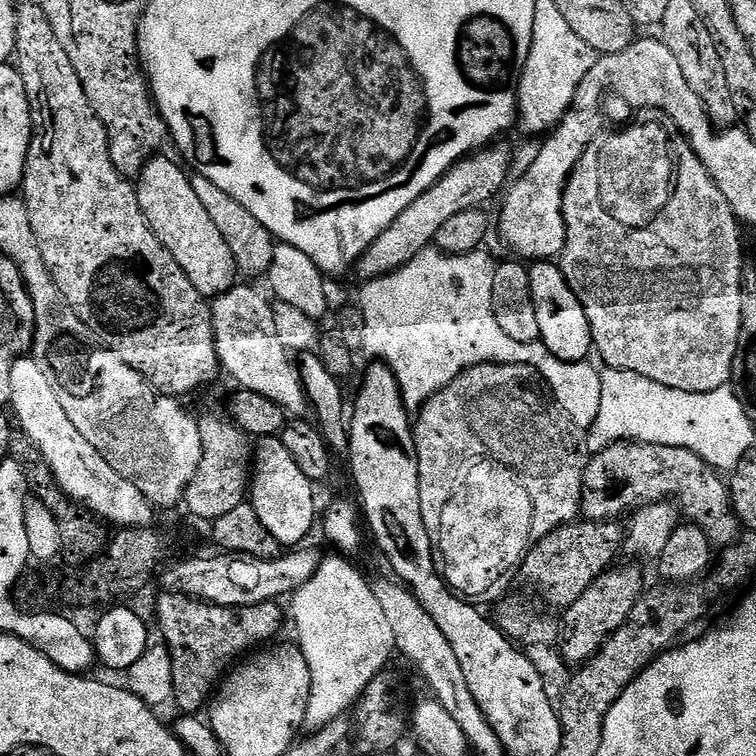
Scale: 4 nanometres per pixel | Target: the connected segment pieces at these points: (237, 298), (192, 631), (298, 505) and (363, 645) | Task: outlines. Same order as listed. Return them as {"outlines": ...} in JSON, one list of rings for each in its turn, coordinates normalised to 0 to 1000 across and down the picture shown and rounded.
{"outlines":[[[[313,378],[279,398],[280,435],[291,484],[317,507],[313,509],[321,517],[348,521],[357,532],[368,532],[382,552],[402,553],[409,549],[410,536],[397,492],[368,447],[360,402],[351,392],[339,381]]],[[[217,783],[213,790],[206,799],[206,820],[212,824],[212,836],[217,840],[214,847],[230,881],[228,923],[231,935],[238,935],[237,940],[243,944],[263,943],[263,937],[276,930],[298,890],[319,872],[316,868],[364,848],[376,825],[376,815],[378,820],[377,806],[374,810],[365,796],[300,804],[275,799],[271,794],[253,794],[229,783]]],[[[347,577],[336,587],[336,618],[331,626],[331,665],[347,696],[362,706],[373,722],[397,722],[421,693],[415,636],[399,627],[384,595],[369,577]]],[[[450,733],[430,734],[423,742],[415,765],[394,782],[386,784],[384,815],[392,819],[392,841],[394,856],[410,881],[410,929],[405,934],[402,963],[419,966],[434,956],[451,951],[455,940],[464,938],[489,907],[489,902],[504,893],[513,878],[513,872],[524,862],[521,833],[511,823],[511,812],[497,790],[496,776],[464,746],[464,739]]]]}

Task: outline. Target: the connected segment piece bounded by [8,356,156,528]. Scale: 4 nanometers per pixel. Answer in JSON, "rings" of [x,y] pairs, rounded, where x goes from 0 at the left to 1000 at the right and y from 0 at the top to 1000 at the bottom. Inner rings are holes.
{"rings":[[[26,472],[13,489],[11,534],[25,567],[30,575],[40,578],[42,587],[52,595],[54,607],[67,622],[74,640],[90,660],[104,665],[131,687],[153,693],[151,696],[156,698],[197,697],[204,690],[206,675],[192,655],[175,638],[156,627],[135,606],[135,601],[98,566],[46,472]]]}

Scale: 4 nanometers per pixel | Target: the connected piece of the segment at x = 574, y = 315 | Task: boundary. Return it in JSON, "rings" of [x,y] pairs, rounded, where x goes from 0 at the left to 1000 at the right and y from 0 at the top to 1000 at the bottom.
{"rings":[[[709,347],[698,354],[698,361],[701,389],[706,394],[706,417],[712,421],[713,454],[720,455],[722,463],[728,463],[728,468],[743,479],[758,481],[766,476],[776,478],[786,456],[775,410],[770,410],[770,399],[765,399],[759,384],[754,384],[739,353],[730,347]]]}

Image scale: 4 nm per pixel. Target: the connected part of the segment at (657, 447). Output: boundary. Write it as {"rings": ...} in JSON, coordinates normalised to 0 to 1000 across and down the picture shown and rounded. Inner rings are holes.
{"rings":[[[820,582],[787,599],[774,612],[772,631],[767,639],[766,675],[772,688],[815,690],[821,687],[819,683],[829,684],[841,673],[873,661],[893,663],[903,687],[919,693],[939,721],[956,722],[975,713],[976,689],[959,631],[923,606],[923,601],[897,590]]]}

